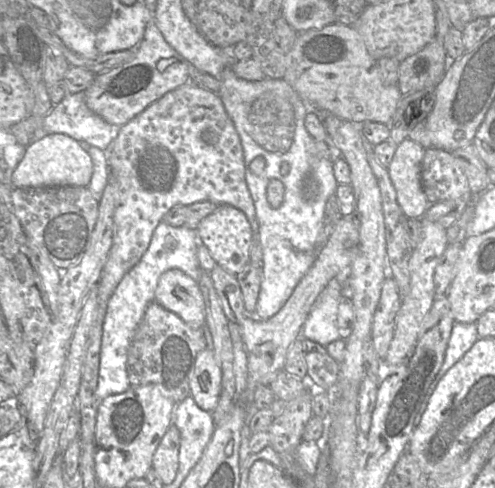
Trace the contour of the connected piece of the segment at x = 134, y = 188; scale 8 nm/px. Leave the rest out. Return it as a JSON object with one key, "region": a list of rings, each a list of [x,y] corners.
{"region":[[[189,81],[166,93],[128,123],[115,128],[112,145],[107,151],[107,161],[109,175],[115,179],[117,185],[114,231],[112,246],[97,284],[98,311],[89,335],[77,395],[77,412],[80,415],[79,440],[82,446],[84,443],[95,441],[96,416],[99,406],[97,385],[100,351],[109,299],[124,275],[142,258],[155,228],[164,219],[165,214],[176,205],[188,206],[199,201],[231,205],[246,215],[253,237],[258,235],[255,206],[246,183],[246,166],[241,140],[216,92]]]}

